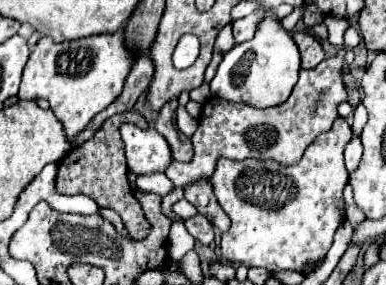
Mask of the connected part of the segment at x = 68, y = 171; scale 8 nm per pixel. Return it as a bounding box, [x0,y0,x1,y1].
[56,111,150,239]

